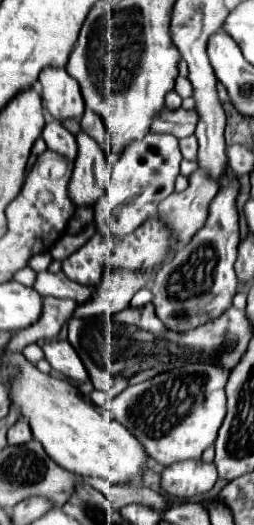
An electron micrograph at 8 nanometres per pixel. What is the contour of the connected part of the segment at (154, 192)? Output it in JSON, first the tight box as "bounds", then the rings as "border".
{"bounds":[95,133,179,239],"border":[[[149,133],[145,139],[131,143],[121,159],[111,167],[111,179],[105,195],[95,205],[97,233],[113,239],[127,237],[141,227],[149,217],[155,215],[157,205],[173,193],[175,177],[179,175],[179,141],[173,135]]]}

